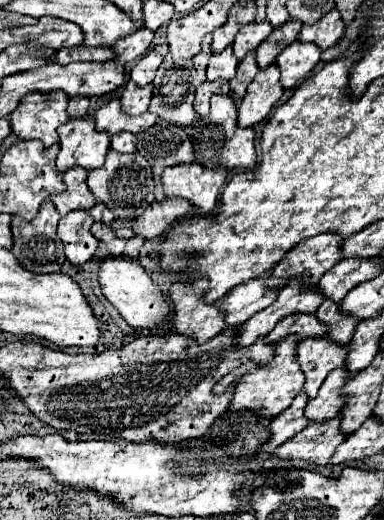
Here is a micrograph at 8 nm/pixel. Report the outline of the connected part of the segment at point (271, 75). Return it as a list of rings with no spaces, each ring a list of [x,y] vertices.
[[[271,63],[269,69],[259,69],[255,79],[247,87],[245,97],[241,99],[239,125],[255,127],[265,121],[281,95],[283,87],[279,83],[279,67]]]

